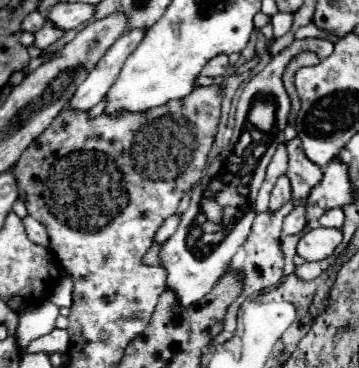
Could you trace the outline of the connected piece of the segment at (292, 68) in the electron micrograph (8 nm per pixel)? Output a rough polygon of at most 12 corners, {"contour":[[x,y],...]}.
{"contour":[[301,52],[285,68],[283,84],[291,104],[299,104],[293,76],[303,66],[317,66],[319,56]]}

